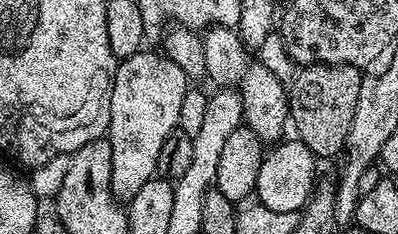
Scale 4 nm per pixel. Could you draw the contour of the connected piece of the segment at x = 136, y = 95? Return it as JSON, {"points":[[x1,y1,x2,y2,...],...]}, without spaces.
{"points":[[142,50,131,54,131,58,118,63,113,75,107,139,111,146,113,196,119,202,135,198,139,189,157,176,159,150,163,150,169,135,178,131,183,94,191,87,189,76,169,56,157,52]]}

